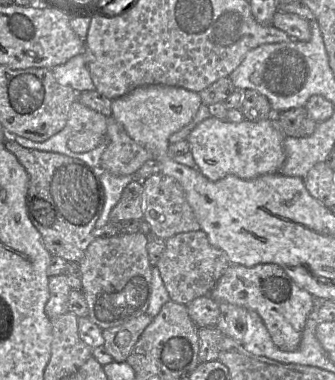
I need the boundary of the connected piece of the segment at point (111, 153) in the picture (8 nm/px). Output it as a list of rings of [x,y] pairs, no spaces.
[[[112,116],[107,117],[107,136],[109,145],[101,156],[101,170],[115,176],[134,175],[147,160],[152,159],[152,153],[136,143]]]

